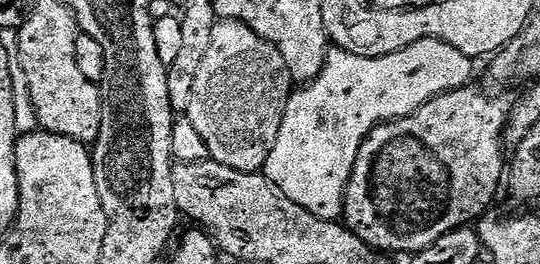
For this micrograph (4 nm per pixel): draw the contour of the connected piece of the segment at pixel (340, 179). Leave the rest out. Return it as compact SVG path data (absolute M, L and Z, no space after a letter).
M220 19L217 20L214 27L214 36L210 38L210 47L206 50L206 59L202 59L202 67L198 67L198 79L194 83L194 95L190 95L190 107L186 114L186 120L194 123L198 135L202 135L206 147L210 147L211 160L222 163L226 167L234 167L234 171L246 171L247 173L261 172L265 168L263 165L268 161L266 175L279 187L280 193L286 195L286 199L294 199L294 203L298 203L298 207L306 207L306 211L324 215L328 221L340 221L344 211L342 195L346 191L348 180L354 171L358 151L364 140L370 136L372 130L377 125L383 125L385 121L397 121L400 117L408 117L422 108L428 101L443 93L465 88L471 82L468 80L472 77L472 65L474 65L473 58L462 55L462 51L458 51L454 47L450 47L448 43L442 43L438 39L422 39L394 55L382 55L381 57L363 57L362 55L347 53L345 49L332 47L329 48L324 70L315 79L307 82L303 87L297 88L300 90L292 97L294 82L290 75L290 67L286 67L286 59L282 59L282 51L278 51L278 47L274 47L274 43L270 43L259 37L254 31L250 31L250 27L246 27L241 21Z

